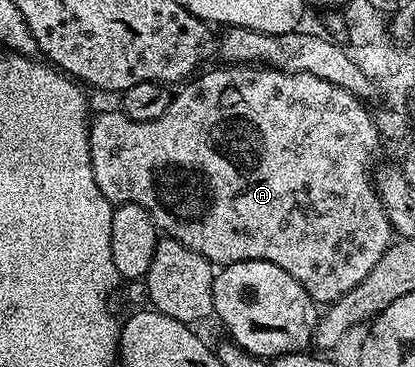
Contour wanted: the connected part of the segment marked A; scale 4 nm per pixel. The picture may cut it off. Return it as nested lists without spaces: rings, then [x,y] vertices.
[[[263,65],[219,66],[213,71],[206,72],[205,75],[197,74],[191,81],[185,82],[179,88],[181,91],[175,92],[171,105],[166,109],[166,113],[162,113],[160,119],[145,123],[134,121],[120,109],[104,111],[97,119],[95,116],[88,129],[94,181],[98,181],[98,189],[102,189],[102,193],[113,205],[121,203],[142,205],[142,209],[150,213],[157,228],[167,238],[176,239],[182,245],[194,249],[194,253],[206,257],[209,263],[227,265],[259,259],[270,261],[278,265],[278,269],[286,269],[286,273],[290,273],[294,281],[301,283],[313,303],[317,305],[335,303],[346,293],[350,293],[372,272],[378,261],[382,261],[382,255],[394,242],[393,225],[388,219],[387,210],[376,191],[374,182],[372,162],[380,151],[382,132],[373,112],[371,110],[368,112],[369,104],[354,93],[330,81],[322,81],[322,77],[312,77],[310,73],[286,73]]]

